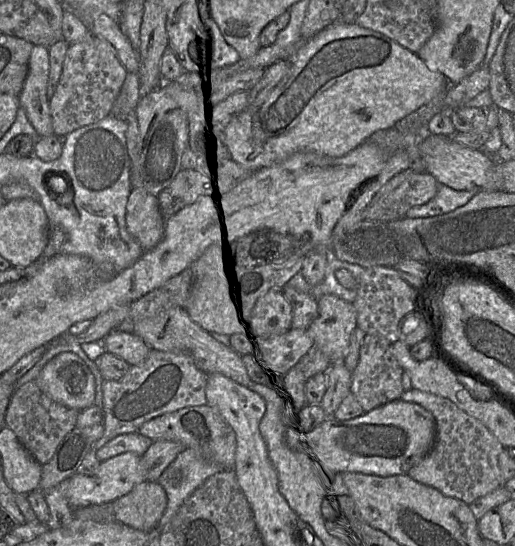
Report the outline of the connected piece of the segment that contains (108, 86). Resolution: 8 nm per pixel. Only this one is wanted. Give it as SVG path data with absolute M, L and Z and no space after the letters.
M91 36L70 44L64 57L58 85L49 99L54 134L64 137L80 127L107 117L120 93L126 73L115 51L105 40Z

